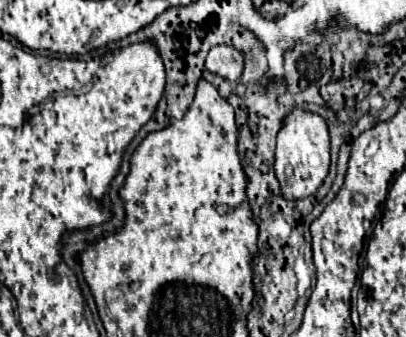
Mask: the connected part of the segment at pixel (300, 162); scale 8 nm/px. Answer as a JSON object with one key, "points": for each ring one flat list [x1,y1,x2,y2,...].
{"points":[[294,108,284,118,284,128,278,132,276,140,276,176,282,184,282,194,288,200,306,198,316,192,328,174,330,166,330,132,326,120,316,112,304,112]]}

